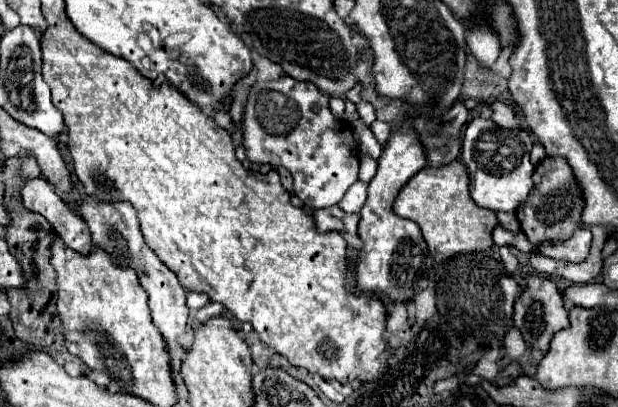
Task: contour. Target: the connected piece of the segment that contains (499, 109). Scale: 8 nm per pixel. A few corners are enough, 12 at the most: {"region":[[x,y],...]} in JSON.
{"region":[[506,103],[488,105],[492,121],[500,127],[520,127],[520,121]]}

